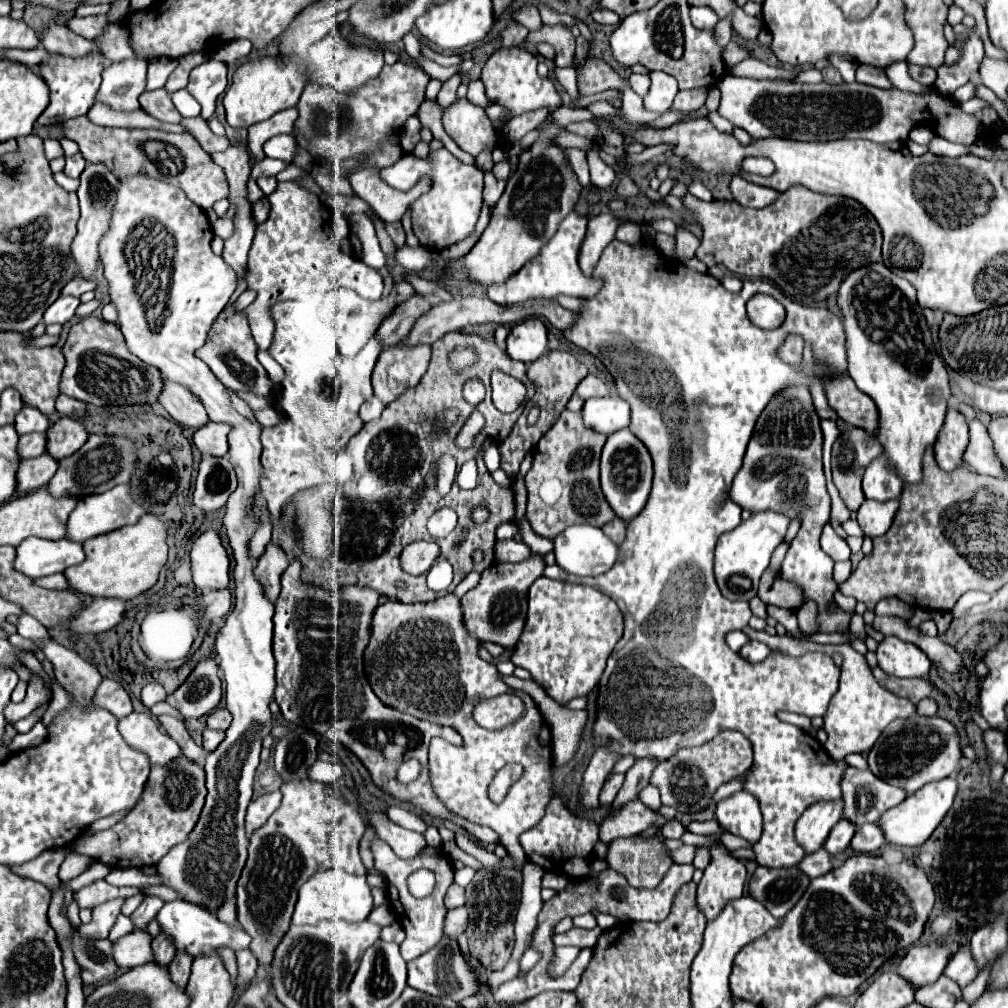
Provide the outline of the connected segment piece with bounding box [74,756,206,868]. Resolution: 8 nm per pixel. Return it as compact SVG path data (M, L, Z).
M182 756L170 768L154 768L144 786L138 804L116 826L84 836L76 846L76 854L90 856L110 868L144 868L156 866L162 856L176 844L182 844L196 826L206 798L204 768Z

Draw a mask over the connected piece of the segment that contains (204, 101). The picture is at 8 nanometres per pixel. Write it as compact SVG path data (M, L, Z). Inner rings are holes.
M208 60L190 72L190 82L186 90L202 104L202 118L208 120L216 110L218 96L226 90L226 64Z

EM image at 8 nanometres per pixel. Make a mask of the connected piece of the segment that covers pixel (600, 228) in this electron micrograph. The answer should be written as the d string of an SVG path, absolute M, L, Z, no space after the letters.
M610 212L590 218L586 240L582 242L580 258L578 258L580 268L588 278L592 278L602 250L616 238L618 226L620 226L620 220Z

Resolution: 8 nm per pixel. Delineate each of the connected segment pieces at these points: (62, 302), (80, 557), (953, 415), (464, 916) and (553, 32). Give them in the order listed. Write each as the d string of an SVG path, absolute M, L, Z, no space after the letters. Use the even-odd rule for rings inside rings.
M60 296L44 314L44 324L66 324L70 318L74 318L76 308L80 306L80 298L74 296Z
M30 538L24 540L16 548L16 560L14 566L30 576L30 578L42 578L56 572L64 572L66 568L74 564L82 564L86 560L84 546L74 540L42 540L42 538Z
M950 408L946 414L942 432L938 434L938 444L934 446L934 456L936 456L938 466L944 472L954 472L958 468L976 472L976 468L972 468L964 458L968 442L970 442L970 438L968 438L966 418L958 410Z
M466 906L448 910L448 914L446 914L446 934L448 936L458 938L468 928L468 924L470 924L470 916L468 916Z
M560 24L556 26L542 26L542 40L556 48L556 66L558 68L576 68L574 62L574 36L566 32Z

